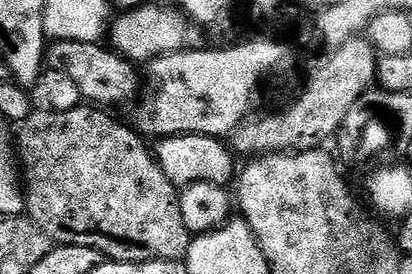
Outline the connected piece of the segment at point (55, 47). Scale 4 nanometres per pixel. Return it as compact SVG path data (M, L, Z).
M58 39L48 44L45 62L48 70L64 73L79 88L82 100L101 109L114 109L127 102L137 87L138 68L101 43Z

